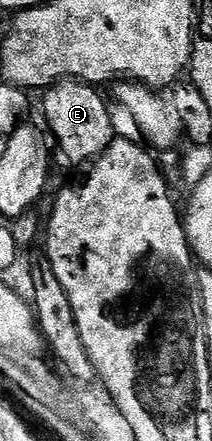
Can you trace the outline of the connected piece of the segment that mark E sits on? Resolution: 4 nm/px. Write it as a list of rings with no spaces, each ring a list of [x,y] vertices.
[[[61,80],[46,89],[43,96],[43,116],[55,139],[53,164],[59,168],[79,168],[90,165],[108,149],[111,140],[111,112],[94,87],[82,80]]]

